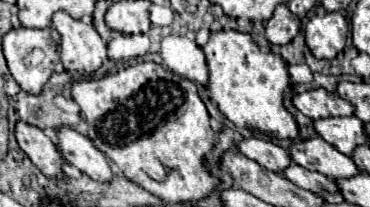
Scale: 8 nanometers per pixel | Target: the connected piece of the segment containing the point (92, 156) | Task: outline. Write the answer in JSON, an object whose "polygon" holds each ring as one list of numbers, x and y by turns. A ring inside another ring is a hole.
{"polygon":[[62,128,58,130,58,140,58,150,62,152,64,160,76,166,80,172,98,182,110,182,114,178,114,170,110,168,106,156,92,144,88,136,82,136,72,128]]}

